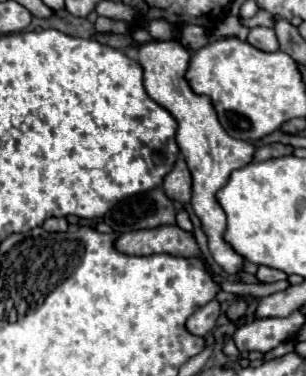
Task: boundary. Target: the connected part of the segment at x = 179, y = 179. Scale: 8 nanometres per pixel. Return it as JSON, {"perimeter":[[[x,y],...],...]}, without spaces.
{"perimeter":[[[179,156],[175,168],[165,176],[163,188],[171,200],[177,200],[181,204],[187,204],[191,200],[191,174],[183,156]]]}

